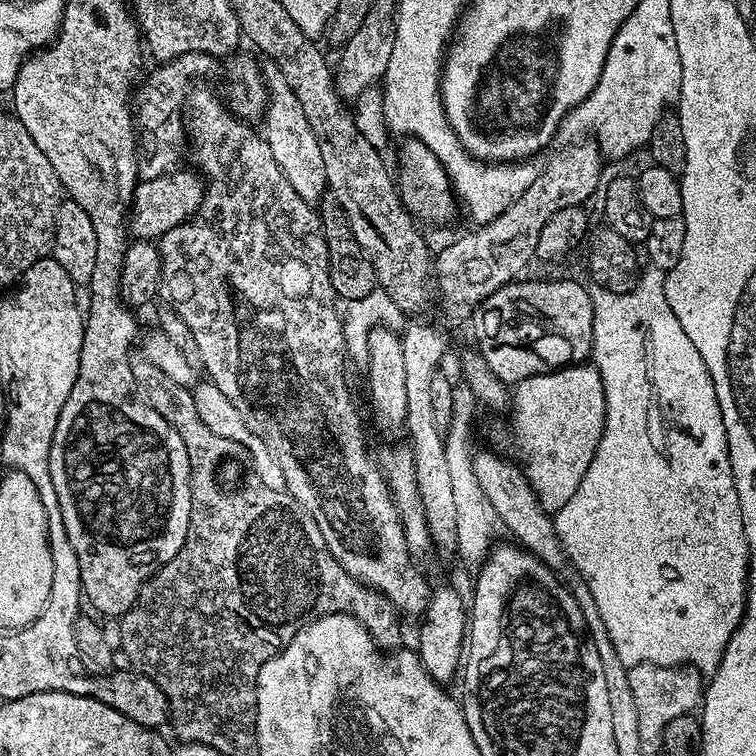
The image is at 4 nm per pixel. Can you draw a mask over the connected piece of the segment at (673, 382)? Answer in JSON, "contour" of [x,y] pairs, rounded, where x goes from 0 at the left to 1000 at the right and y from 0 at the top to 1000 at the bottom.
{"contour":[[[857,352],[845,361],[841,377],[831,386],[808,386],[791,380],[782,382],[786,407],[782,475],[794,492],[799,512],[799,567],[791,595],[775,620],[775,632],[770,632],[765,648],[759,648],[759,659],[754,659],[743,675],[733,679],[733,692],[735,709],[746,724],[753,747],[762,751],[775,775],[780,775],[791,812],[796,812],[796,823],[802,825],[802,839],[807,839],[807,849],[825,878],[869,878],[888,884],[914,881],[927,892],[940,892],[955,876],[955,865],[976,833],[979,819],[984,816],[984,798],[989,790],[989,718],[987,701],[981,696],[981,669],[976,669],[974,634],[966,622],[960,563],[955,558],[950,521],[944,521],[944,505],[939,500],[939,489],[934,489],[929,468],[918,463],[918,452],[913,452],[897,421],[892,421],[892,410],[886,410],[881,399],[878,366],[880,361],[873,356]]]}

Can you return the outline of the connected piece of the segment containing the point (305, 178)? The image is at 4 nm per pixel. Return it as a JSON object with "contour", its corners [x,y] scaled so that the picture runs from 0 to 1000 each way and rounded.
{"contour":[[[349,79],[343,86],[344,99],[349,102],[352,118],[352,144],[347,156],[347,179],[349,187],[357,193],[357,204],[362,204],[362,214],[378,230],[378,241],[389,246],[394,262],[399,262],[406,270],[417,271],[423,261],[434,254],[434,237],[431,235],[431,214],[426,214],[426,198],[421,194],[421,183],[415,183],[415,172],[410,161],[405,161],[405,151],[399,151],[399,140],[378,114],[378,102],[373,93],[362,87],[360,79]]]}

